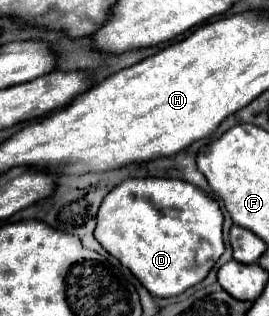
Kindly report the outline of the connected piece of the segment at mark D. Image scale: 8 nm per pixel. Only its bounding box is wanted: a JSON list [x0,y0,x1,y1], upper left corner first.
[94,179,224,297]

